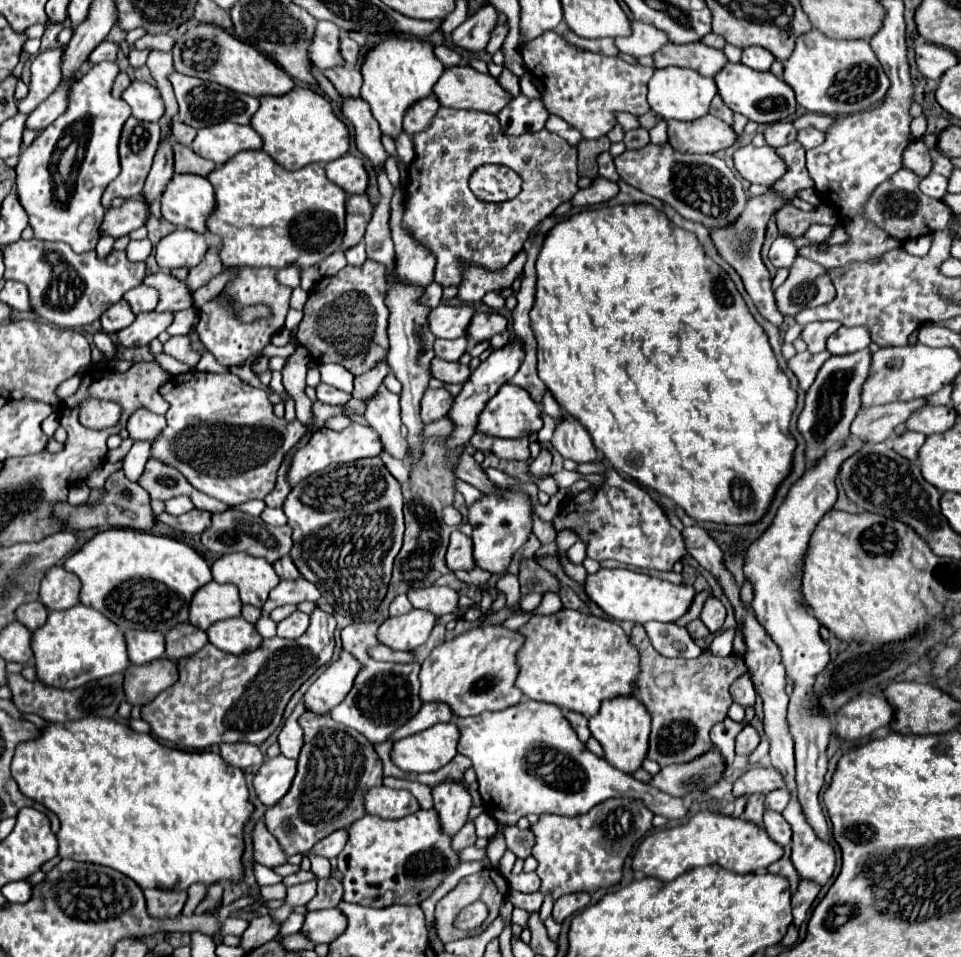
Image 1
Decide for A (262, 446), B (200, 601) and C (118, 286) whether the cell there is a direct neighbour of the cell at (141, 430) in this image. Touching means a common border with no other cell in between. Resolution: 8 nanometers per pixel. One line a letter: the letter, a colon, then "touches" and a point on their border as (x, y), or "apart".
A: touches (162, 430)
B: apart
C: apart

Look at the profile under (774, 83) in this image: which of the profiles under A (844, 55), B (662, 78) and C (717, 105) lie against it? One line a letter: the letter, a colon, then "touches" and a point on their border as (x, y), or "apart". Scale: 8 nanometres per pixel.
A: touches (791, 88)
B: touches (716, 85)
C: touches (725, 103)

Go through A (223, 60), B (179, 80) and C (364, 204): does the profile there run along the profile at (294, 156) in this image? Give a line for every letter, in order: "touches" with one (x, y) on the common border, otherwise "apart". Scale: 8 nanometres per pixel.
A: touches (280, 94)
B: touches (256, 112)
C: apart

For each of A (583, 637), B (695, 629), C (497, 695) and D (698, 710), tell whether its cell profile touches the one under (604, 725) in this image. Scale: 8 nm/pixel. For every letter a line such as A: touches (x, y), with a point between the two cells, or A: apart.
A: touches (609, 699)
B: apart
C: apart
D: touches (650, 720)

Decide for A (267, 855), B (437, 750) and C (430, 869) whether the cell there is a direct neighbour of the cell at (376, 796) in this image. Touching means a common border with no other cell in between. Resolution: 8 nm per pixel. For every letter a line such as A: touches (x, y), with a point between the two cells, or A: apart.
A: apart
B: apart
C: touches (394, 818)

